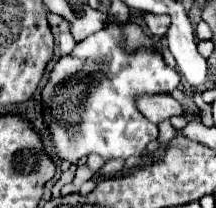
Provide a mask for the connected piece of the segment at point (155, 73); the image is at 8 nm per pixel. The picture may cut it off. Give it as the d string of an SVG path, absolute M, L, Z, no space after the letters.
M107 23L107 27L89 35L85 41L77 43L71 55L57 61L55 69L49 75L49 81L43 89L43 107L45 107L45 123L49 125L53 143L57 147L57 155L63 161L79 163L89 153L101 155L105 161L109 159L127 159L131 155L141 155L145 145L157 139L157 125L149 123L135 107L135 99L141 93L169 93L181 83L181 75L165 65L163 55L159 51L137 49L133 53L125 51L123 27L119 23Z

